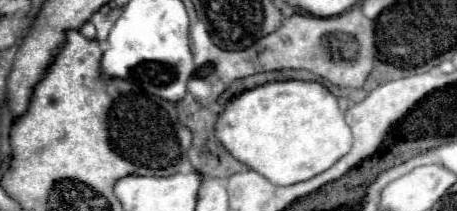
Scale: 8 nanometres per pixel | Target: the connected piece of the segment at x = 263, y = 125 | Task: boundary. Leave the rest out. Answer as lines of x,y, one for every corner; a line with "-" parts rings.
298,80
264,84
260,88
242,92
238,98
232,98
216,122
216,138
236,160
278,186
290,186
314,178
338,162
352,146
350,126
344,122
344,112
338,108
336,96
318,82

